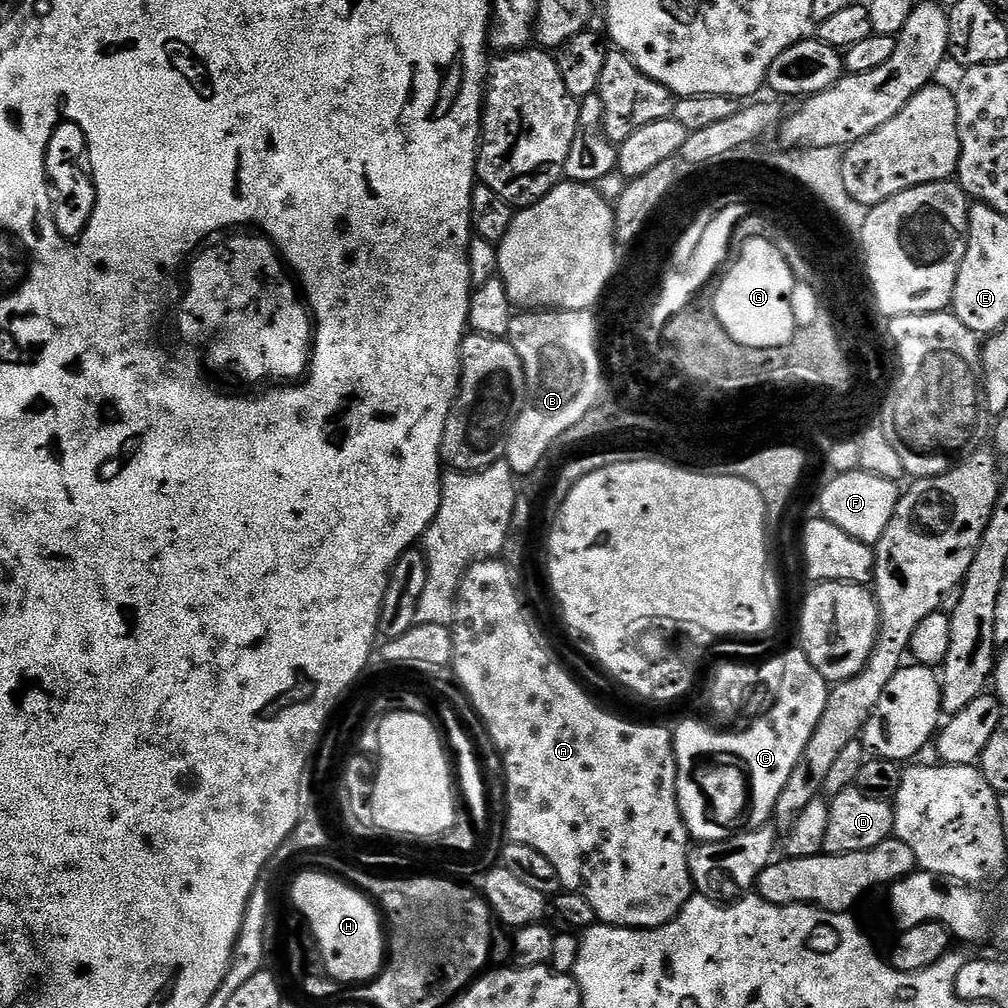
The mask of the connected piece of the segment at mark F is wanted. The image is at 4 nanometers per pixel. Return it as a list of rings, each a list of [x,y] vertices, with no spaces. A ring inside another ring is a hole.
[[[863,470],[833,475],[833,480],[820,492],[820,512],[823,519],[834,522],[838,530],[846,530],[850,538],[858,538],[864,544],[875,545],[882,538],[886,526],[890,526],[890,518],[894,518],[894,510],[902,495],[902,488],[895,480],[878,478],[878,474],[870,474]]]

